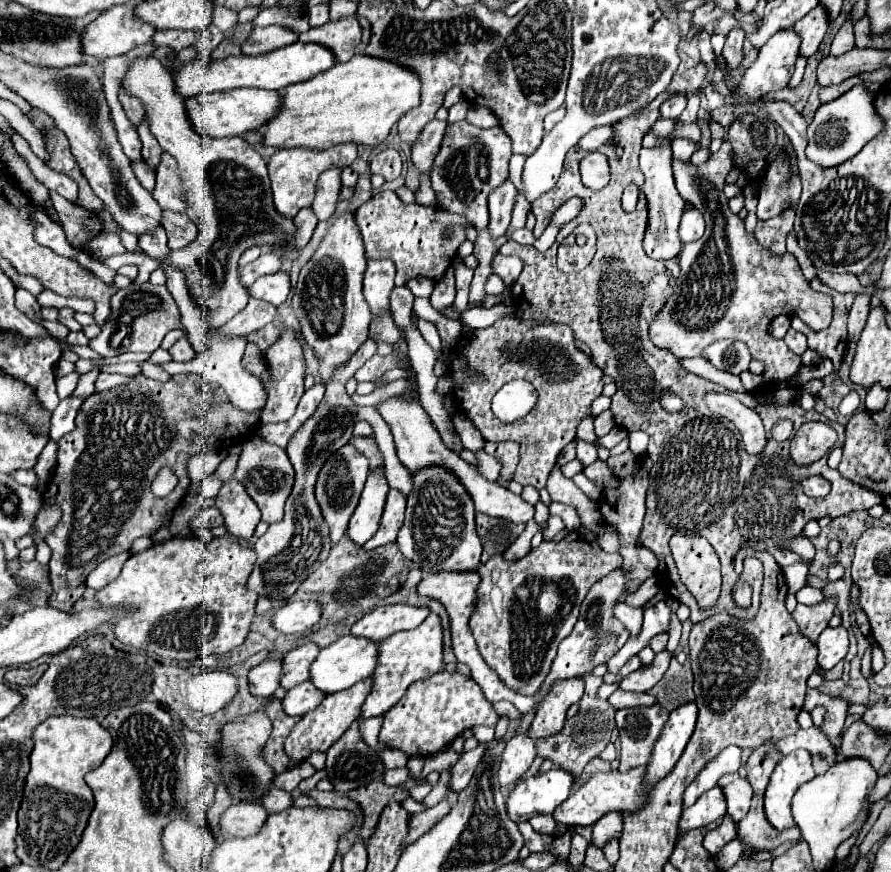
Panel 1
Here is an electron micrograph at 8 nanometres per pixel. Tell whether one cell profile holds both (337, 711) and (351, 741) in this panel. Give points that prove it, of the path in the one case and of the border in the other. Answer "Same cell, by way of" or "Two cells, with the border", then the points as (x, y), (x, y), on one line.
Two cells, with the border (326, 754), (329, 747), (334, 745), (355, 721), (358, 721)

